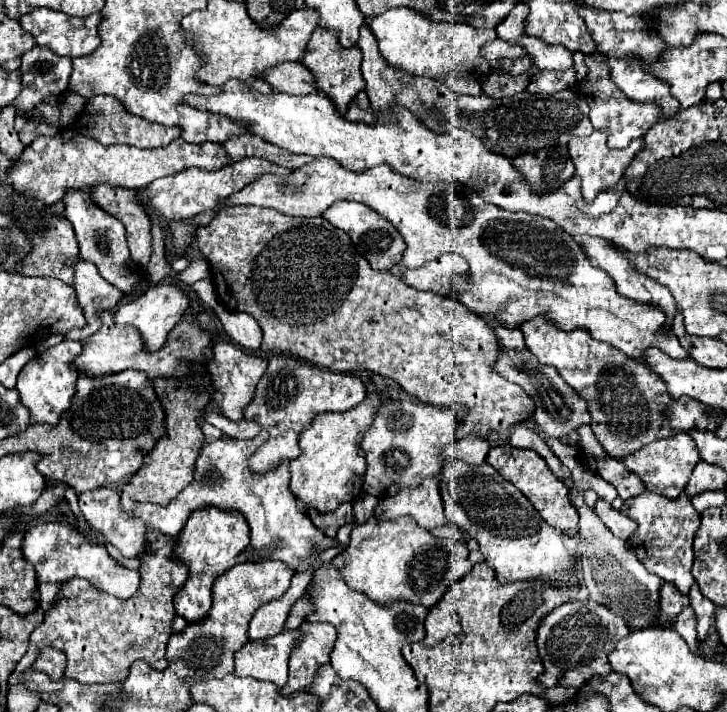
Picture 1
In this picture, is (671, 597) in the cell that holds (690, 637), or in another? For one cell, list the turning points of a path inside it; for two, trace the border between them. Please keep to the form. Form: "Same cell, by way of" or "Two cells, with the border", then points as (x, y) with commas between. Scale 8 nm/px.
Two cells, with the border (670, 627), (671, 622), (682, 612), (682, 609), (685, 609), (689, 606)

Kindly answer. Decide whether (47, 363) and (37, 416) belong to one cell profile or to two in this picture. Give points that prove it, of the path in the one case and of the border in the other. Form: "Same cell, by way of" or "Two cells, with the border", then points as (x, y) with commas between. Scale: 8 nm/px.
Same cell, by way of (36, 389)

